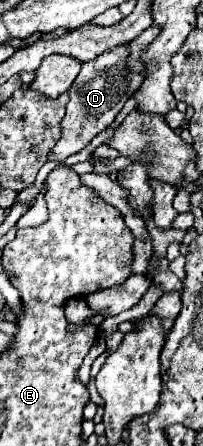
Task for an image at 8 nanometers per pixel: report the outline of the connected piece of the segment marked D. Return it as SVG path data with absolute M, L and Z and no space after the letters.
M117 46L109 52L103 52L95 60L83 64L79 76L75 78L69 90L71 100L67 104L67 114L63 118L63 136L55 144L53 156L49 156L49 160L63 162L71 154L81 152L101 130L105 130L115 120L127 98L139 90L143 82L143 74L131 72L127 68L127 58L129 58L129 48Z

